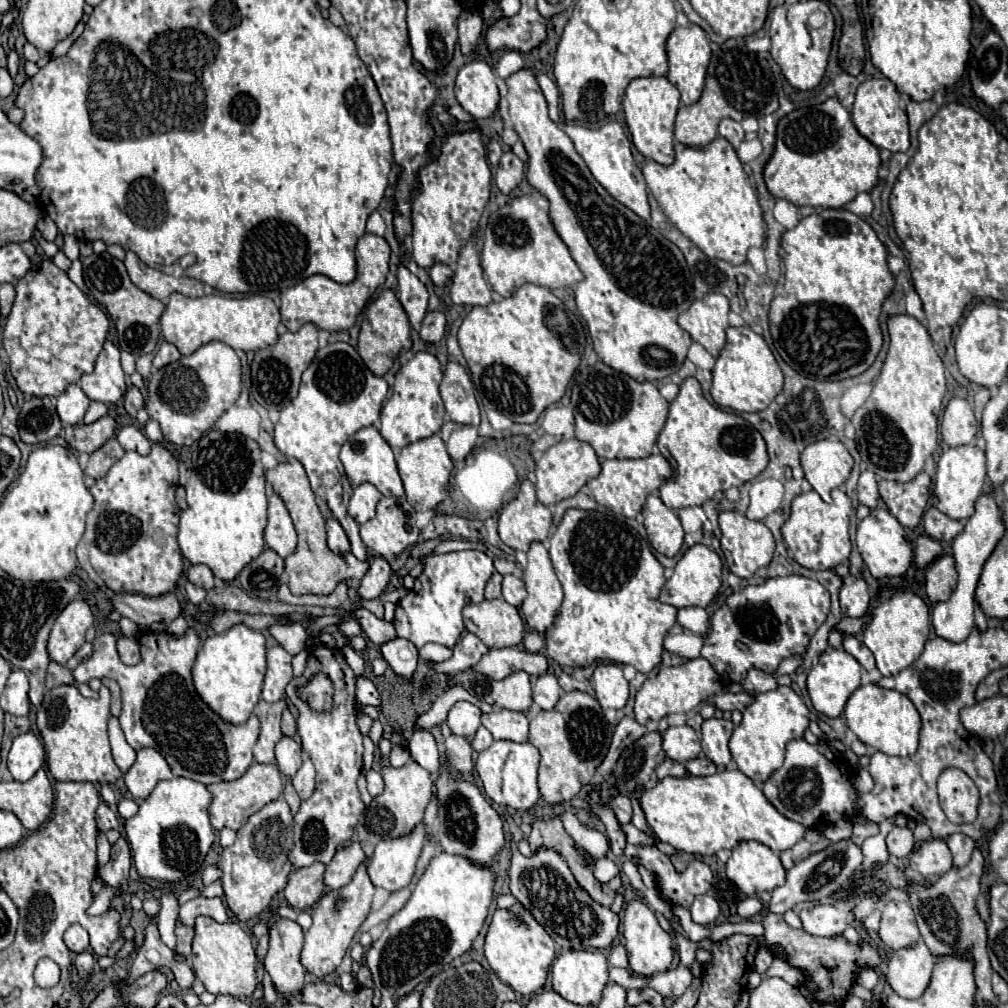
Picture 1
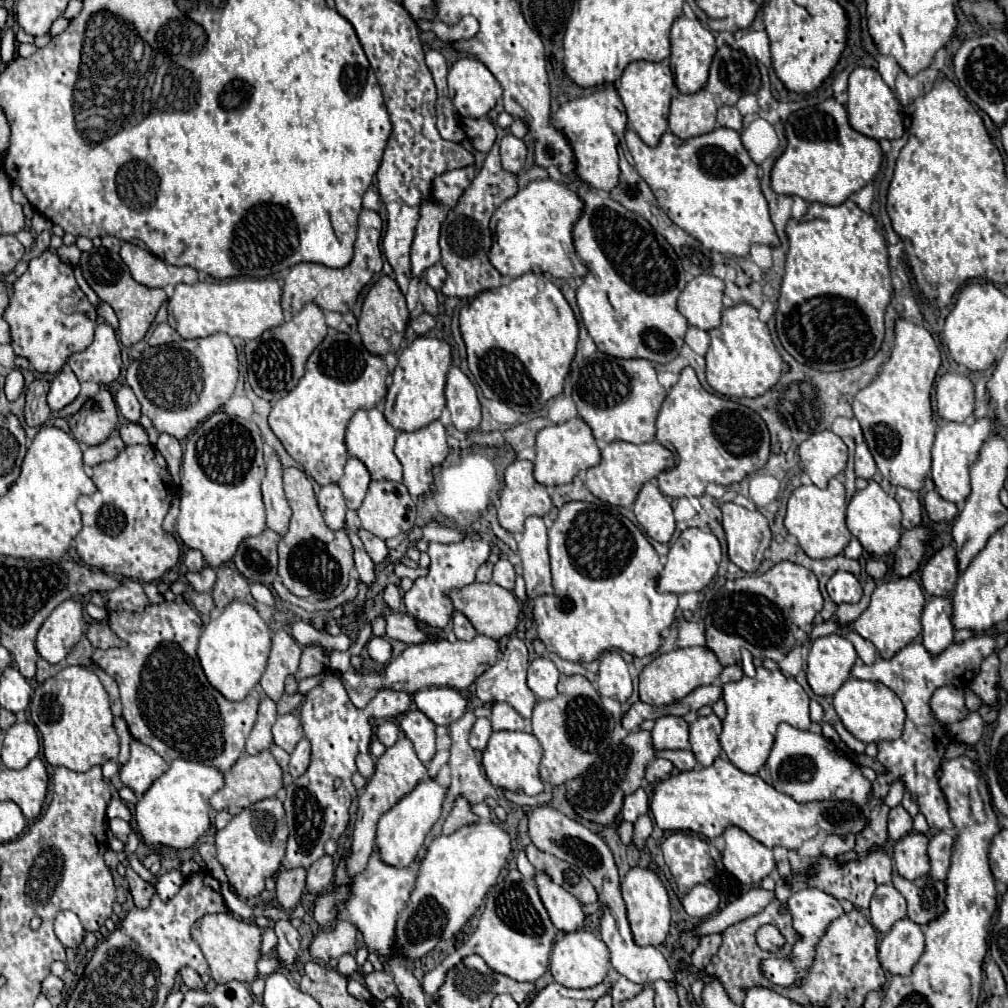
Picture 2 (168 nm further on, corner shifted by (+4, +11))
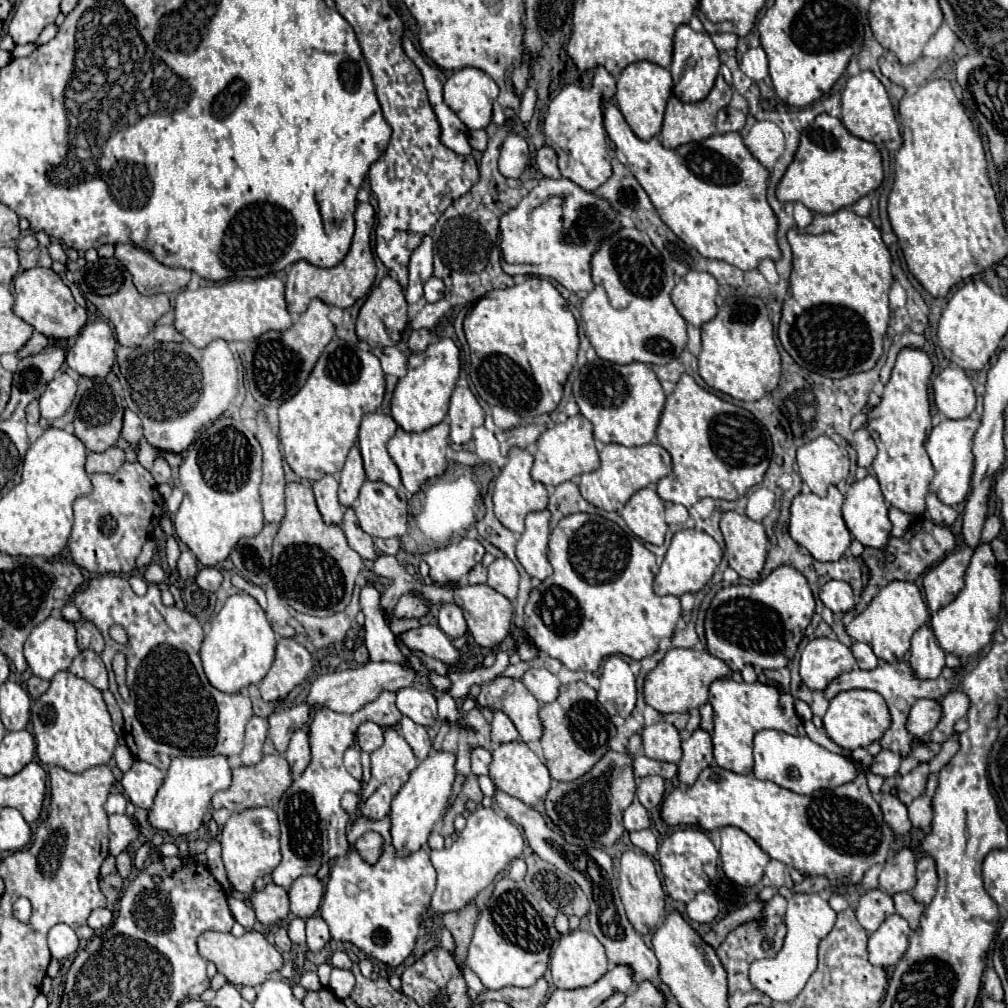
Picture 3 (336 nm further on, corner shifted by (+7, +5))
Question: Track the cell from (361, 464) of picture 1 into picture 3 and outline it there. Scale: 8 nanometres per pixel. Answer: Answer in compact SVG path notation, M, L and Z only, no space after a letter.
M366 413L358 431L358 447L364 459L368 479L384 481L390 487L400 487L400 471L386 451L386 445L396 429L398 425L390 415Z

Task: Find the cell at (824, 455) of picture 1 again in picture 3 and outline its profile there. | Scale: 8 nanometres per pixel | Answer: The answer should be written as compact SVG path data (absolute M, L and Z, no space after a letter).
M818 437L798 449L798 467L810 491L824 497L828 485L836 485L848 477L850 459L848 451L830 437Z

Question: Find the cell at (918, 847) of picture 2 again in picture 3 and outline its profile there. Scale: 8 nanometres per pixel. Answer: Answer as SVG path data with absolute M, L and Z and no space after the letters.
M904 847L886 859L886 865L880 873L880 889L894 895L900 891L912 891L914 885L916 885L916 855L912 849Z

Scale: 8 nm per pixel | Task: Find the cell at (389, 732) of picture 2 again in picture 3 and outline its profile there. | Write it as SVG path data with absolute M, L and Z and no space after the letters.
M368 721L368 723L362 723L362 725L358 727L356 741L358 741L358 745L360 745L362 751L372 753L372 751L376 751L378 747L382 747L382 743L384 743L384 731L382 731L382 727L378 727L376 723L370 723L370 721Z

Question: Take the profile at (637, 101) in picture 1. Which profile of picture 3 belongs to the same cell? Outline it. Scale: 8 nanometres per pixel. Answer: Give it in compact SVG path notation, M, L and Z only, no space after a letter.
M638 61L628 65L620 77L618 77L618 91L614 95L618 109L622 111L626 123L630 125L630 129L634 131L636 137L648 141L654 135L658 135L662 131L662 121L664 121L664 109L666 103L672 95L672 77L670 71L654 65L650 61Z

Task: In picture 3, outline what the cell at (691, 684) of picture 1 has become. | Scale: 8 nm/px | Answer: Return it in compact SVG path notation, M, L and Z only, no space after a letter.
M670 649L666 657L646 675L644 699L660 713L684 713L688 709L702 707L708 701L708 687L724 675L730 675L726 663L710 655L706 649Z

